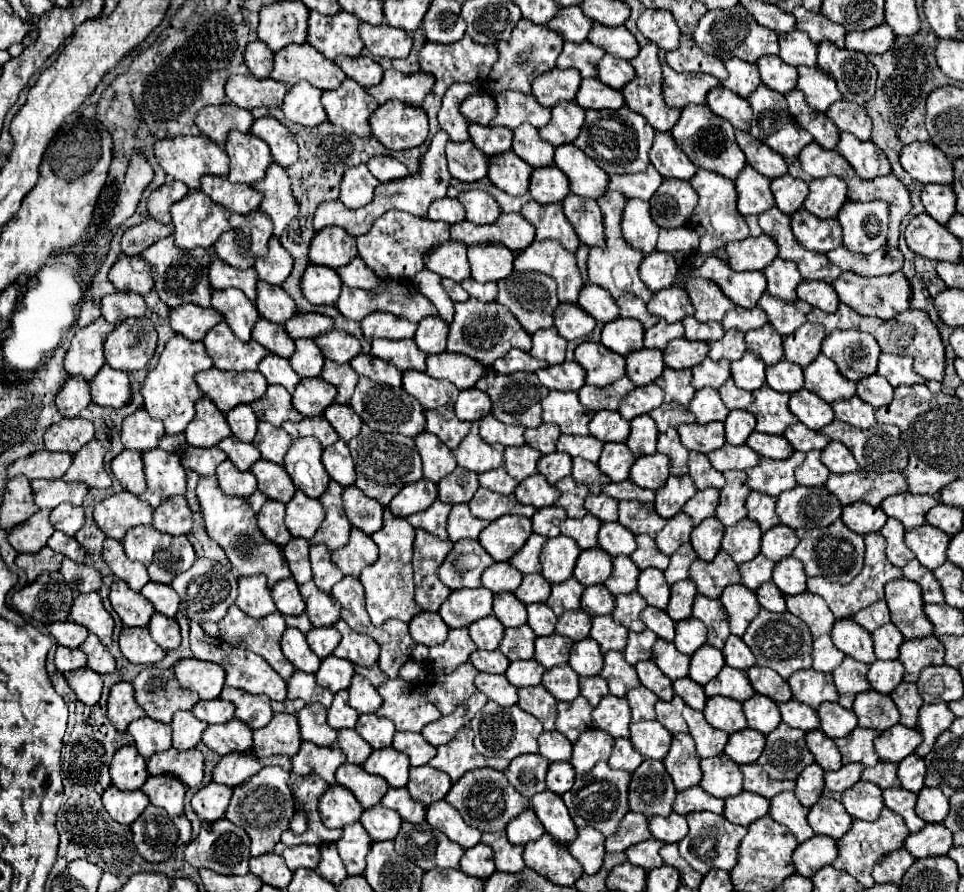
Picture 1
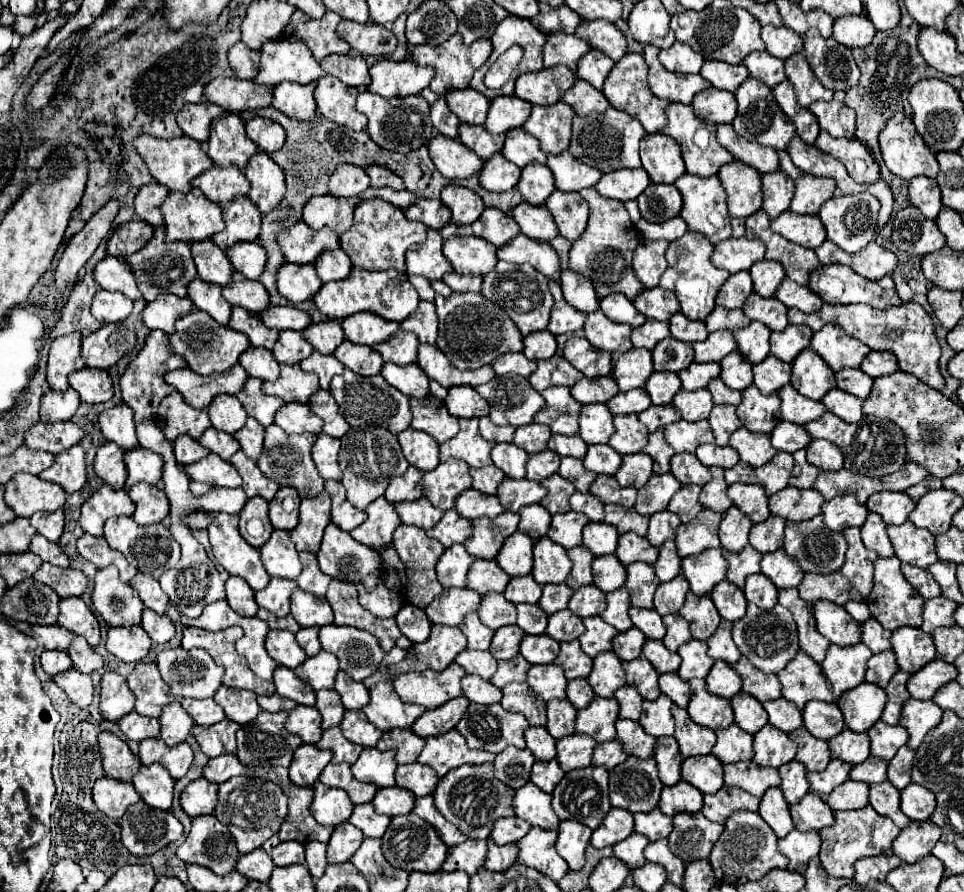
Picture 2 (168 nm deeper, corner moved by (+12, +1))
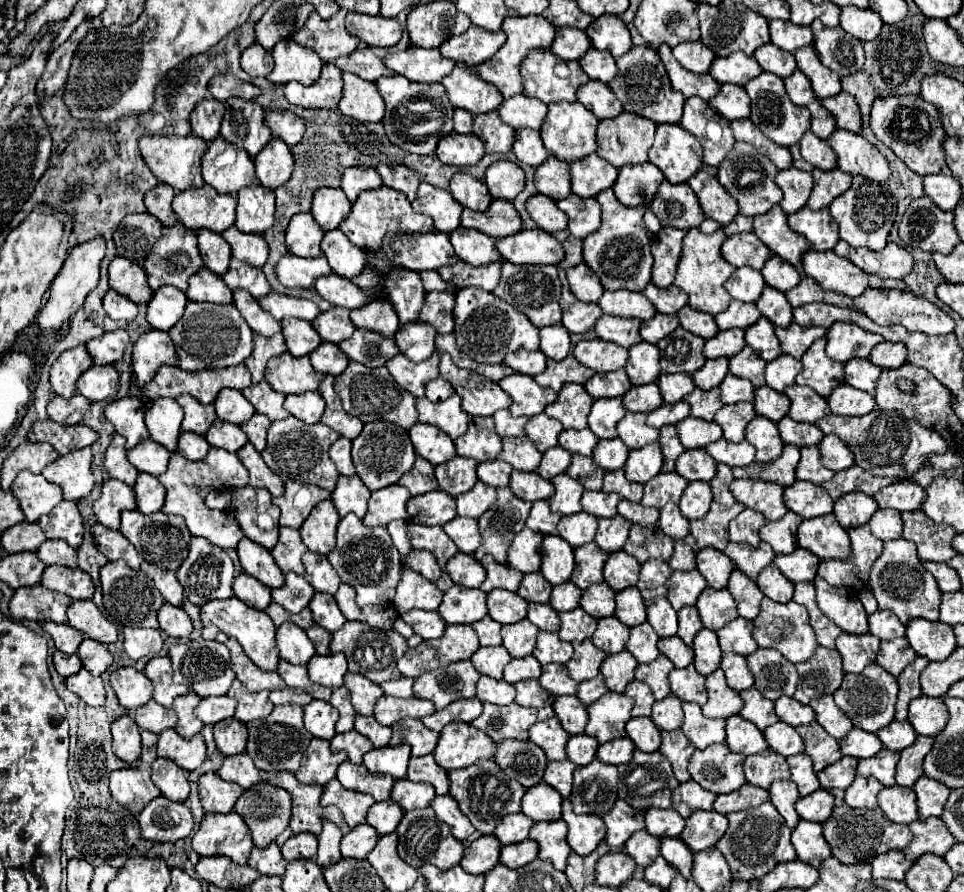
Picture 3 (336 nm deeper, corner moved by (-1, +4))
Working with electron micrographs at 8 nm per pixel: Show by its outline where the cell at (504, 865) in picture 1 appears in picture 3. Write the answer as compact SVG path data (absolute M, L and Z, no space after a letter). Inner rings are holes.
M522 840L516 844L502 846L500 862L508 868L520 868L538 856L538 844L534 840Z

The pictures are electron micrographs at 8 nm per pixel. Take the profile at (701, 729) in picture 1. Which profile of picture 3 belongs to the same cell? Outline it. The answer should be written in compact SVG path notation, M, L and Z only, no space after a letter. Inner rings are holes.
M690 702L682 704L682 710L686 714L682 732L688 736L688 740L698 748L704 750L706 746L714 742L724 742L726 740L726 722L724 720L710 720L702 714L700 706Z

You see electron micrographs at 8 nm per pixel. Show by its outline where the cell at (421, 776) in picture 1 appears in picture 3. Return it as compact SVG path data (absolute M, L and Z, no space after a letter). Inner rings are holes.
M432 754L422 758L410 758L408 778L412 782L430 782L436 788L436 794L448 794L448 788L450 788L448 772L434 762Z

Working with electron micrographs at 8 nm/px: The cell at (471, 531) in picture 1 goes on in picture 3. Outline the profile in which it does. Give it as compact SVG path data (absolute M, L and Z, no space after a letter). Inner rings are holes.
M456 516L448 524L444 524L442 530L454 540L458 550L464 552L464 554L474 554L478 550L478 544L482 544L478 520L474 520L474 518Z

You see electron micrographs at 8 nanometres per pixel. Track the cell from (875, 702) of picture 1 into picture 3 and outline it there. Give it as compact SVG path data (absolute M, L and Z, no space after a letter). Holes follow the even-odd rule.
M872 664L862 674L846 674L838 692L834 692L836 704L846 712L856 728L866 732L878 732L894 720L894 706L898 696L898 682L894 676L886 674L878 664Z

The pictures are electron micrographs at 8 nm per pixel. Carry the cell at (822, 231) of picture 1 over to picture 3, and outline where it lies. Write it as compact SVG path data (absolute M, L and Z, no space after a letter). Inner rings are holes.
M804 206L800 212L788 216L788 226L812 242L812 250L832 250L838 242L838 226L828 210L810 210Z

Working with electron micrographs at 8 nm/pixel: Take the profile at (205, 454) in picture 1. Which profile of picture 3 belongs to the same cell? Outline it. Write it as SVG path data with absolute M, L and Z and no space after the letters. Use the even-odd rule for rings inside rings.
M182 432L180 440L178 440L178 454L182 454L188 460L202 460L202 458L206 458L208 450L210 450L210 444L206 442L204 436Z

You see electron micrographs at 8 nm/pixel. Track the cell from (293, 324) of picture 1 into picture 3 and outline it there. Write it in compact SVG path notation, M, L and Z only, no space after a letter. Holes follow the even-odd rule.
M270 292L270 296L264 296L258 304L266 312L270 312L278 322L282 322L284 318L300 318L300 320L312 322L320 314L320 308L312 300L292 298L278 292Z

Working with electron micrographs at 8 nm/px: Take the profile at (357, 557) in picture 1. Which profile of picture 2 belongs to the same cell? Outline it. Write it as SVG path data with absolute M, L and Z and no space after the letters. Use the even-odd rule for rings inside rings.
M329 523L323 535L323 543L321 549L317 553L317 561L319 561L319 569L333 577L333 579L341 579L345 583L361 583L365 585L367 591L373 589L373 585L379 583L379 575L381 575L381 555L377 551L373 551L373 547L365 547L363 543L357 543L347 531L339 529L337 525Z

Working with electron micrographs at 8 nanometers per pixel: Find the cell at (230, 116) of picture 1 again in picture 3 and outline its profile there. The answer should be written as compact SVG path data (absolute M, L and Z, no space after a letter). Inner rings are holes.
M206 98L202 100L192 116L190 116L190 124L192 124L192 132L200 138L204 138L206 142L214 140L220 134L220 124L222 124L222 116L224 116L224 104L214 100L214 98Z

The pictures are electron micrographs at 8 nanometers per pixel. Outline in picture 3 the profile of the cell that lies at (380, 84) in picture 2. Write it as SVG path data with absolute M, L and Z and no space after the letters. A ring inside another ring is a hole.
M410 46L404 52L386 54L384 64L396 74L408 78L410 82L422 82L422 84L436 84L444 76L448 76L454 68L454 62L442 58L438 48L426 50L418 46Z

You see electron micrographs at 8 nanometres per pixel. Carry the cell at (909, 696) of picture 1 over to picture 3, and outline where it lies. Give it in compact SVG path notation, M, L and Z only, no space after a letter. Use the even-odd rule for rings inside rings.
M916 658L900 676L898 676L898 684L900 684L900 694L898 694L898 702L896 702L896 720L904 722L908 716L908 704L912 698L918 698L922 694L918 676L920 672L928 666L930 660L926 658Z

